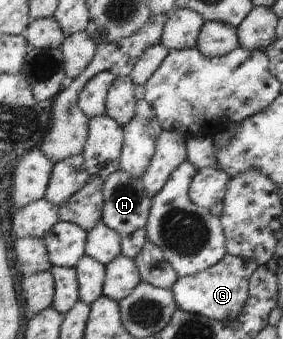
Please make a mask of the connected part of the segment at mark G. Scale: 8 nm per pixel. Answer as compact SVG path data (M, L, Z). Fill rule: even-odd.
M227 254L219 263L191 276L181 276L170 287L179 309L192 314L201 314L215 321L227 321L237 317L250 294L249 280L259 265L251 259Z

